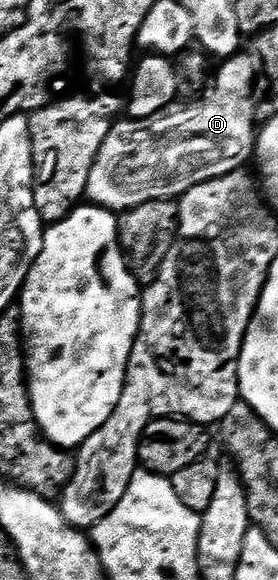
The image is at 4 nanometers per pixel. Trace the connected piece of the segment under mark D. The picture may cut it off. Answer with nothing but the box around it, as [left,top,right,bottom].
[86,52,261,212]

